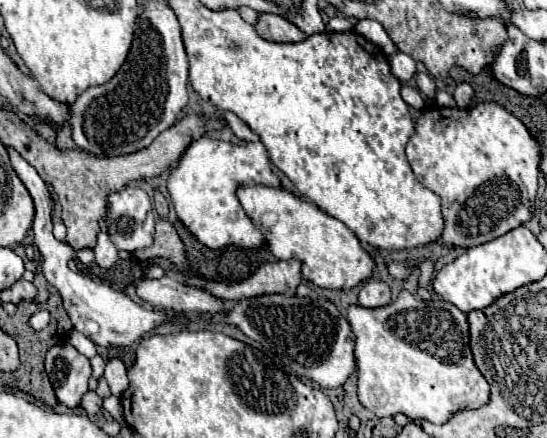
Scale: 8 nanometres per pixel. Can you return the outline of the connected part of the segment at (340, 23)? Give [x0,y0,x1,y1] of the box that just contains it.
[326,16,354,32]

